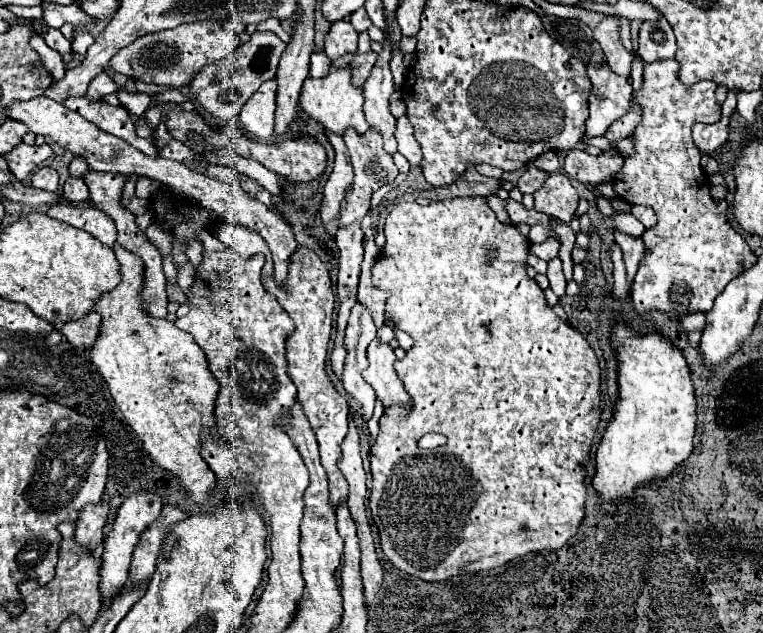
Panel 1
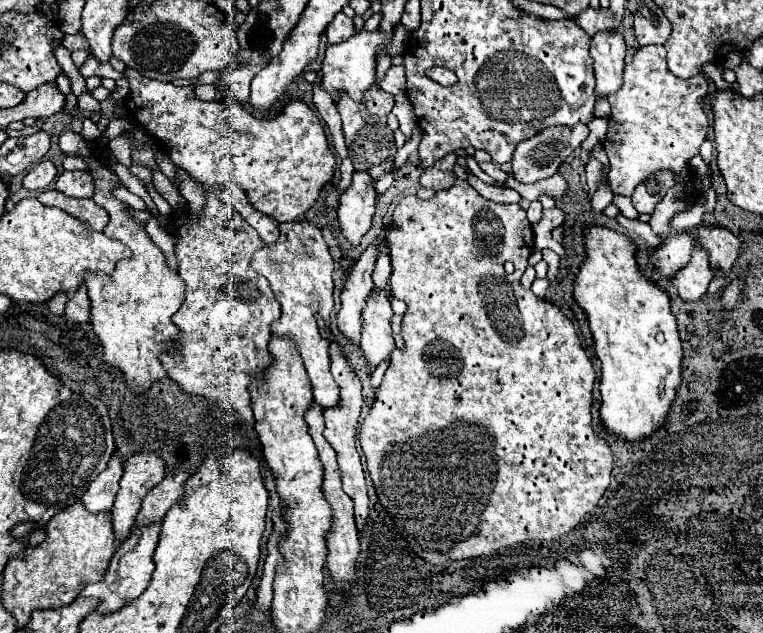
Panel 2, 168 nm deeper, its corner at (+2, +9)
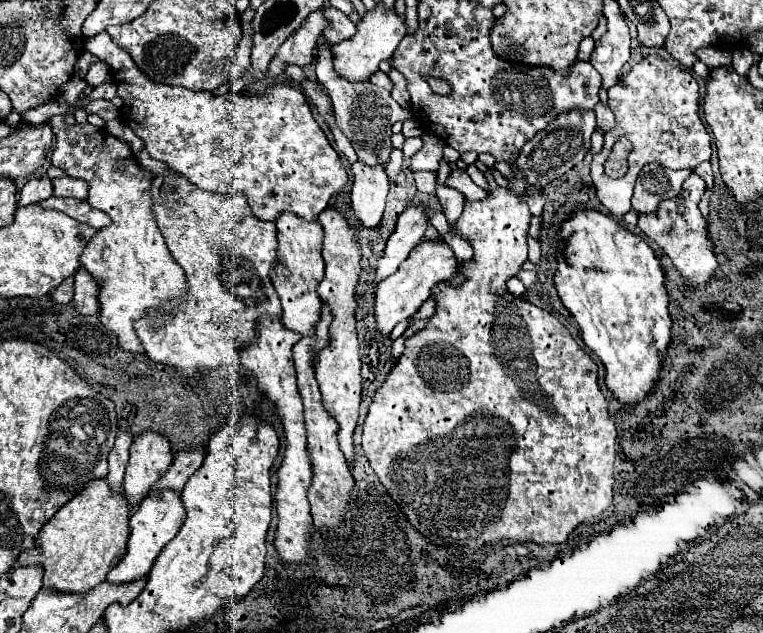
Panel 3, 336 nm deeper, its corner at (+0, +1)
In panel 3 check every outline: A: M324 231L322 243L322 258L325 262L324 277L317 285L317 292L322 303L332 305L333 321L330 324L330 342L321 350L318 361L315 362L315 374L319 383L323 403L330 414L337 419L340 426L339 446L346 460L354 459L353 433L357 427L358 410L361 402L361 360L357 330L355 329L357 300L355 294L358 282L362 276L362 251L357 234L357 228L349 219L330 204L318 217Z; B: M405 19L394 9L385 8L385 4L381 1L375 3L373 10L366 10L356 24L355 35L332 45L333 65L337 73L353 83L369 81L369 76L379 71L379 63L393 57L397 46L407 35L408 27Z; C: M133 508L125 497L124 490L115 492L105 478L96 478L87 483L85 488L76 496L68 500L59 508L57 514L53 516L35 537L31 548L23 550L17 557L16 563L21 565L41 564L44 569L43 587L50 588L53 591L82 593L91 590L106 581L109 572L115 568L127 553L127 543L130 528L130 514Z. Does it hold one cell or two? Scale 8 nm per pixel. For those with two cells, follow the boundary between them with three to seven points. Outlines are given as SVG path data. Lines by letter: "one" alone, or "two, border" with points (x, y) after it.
A: one
B: one
C: one

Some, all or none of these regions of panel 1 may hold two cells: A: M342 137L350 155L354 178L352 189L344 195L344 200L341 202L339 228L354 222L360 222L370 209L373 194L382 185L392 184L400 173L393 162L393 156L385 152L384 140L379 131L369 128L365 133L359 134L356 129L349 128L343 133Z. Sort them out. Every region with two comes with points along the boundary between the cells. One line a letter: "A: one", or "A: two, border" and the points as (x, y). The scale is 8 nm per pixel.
A: one

